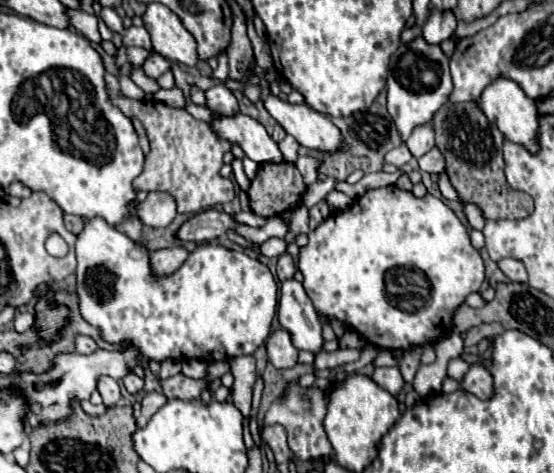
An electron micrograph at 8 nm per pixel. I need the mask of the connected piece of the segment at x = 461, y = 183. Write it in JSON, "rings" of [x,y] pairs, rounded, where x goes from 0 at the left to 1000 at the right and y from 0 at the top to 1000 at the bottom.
{"rings":[[[859,214],[801,218],[780,247],[780,273],[787,285],[787,311],[805,336],[805,366],[816,395],[827,404],[830,425],[852,425],[870,438],[877,463],[942,463],[964,442],[957,412],[924,404],[910,383],[906,302],[910,285],[884,260]]]}

